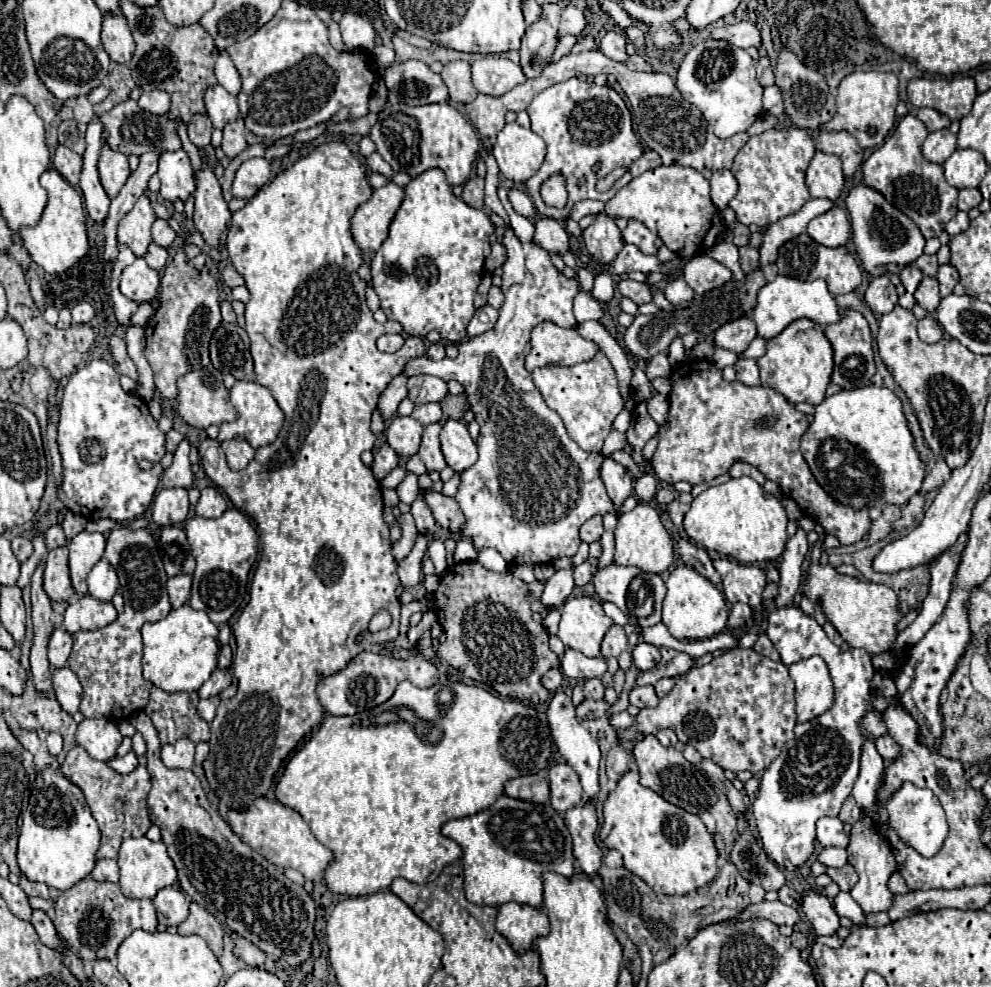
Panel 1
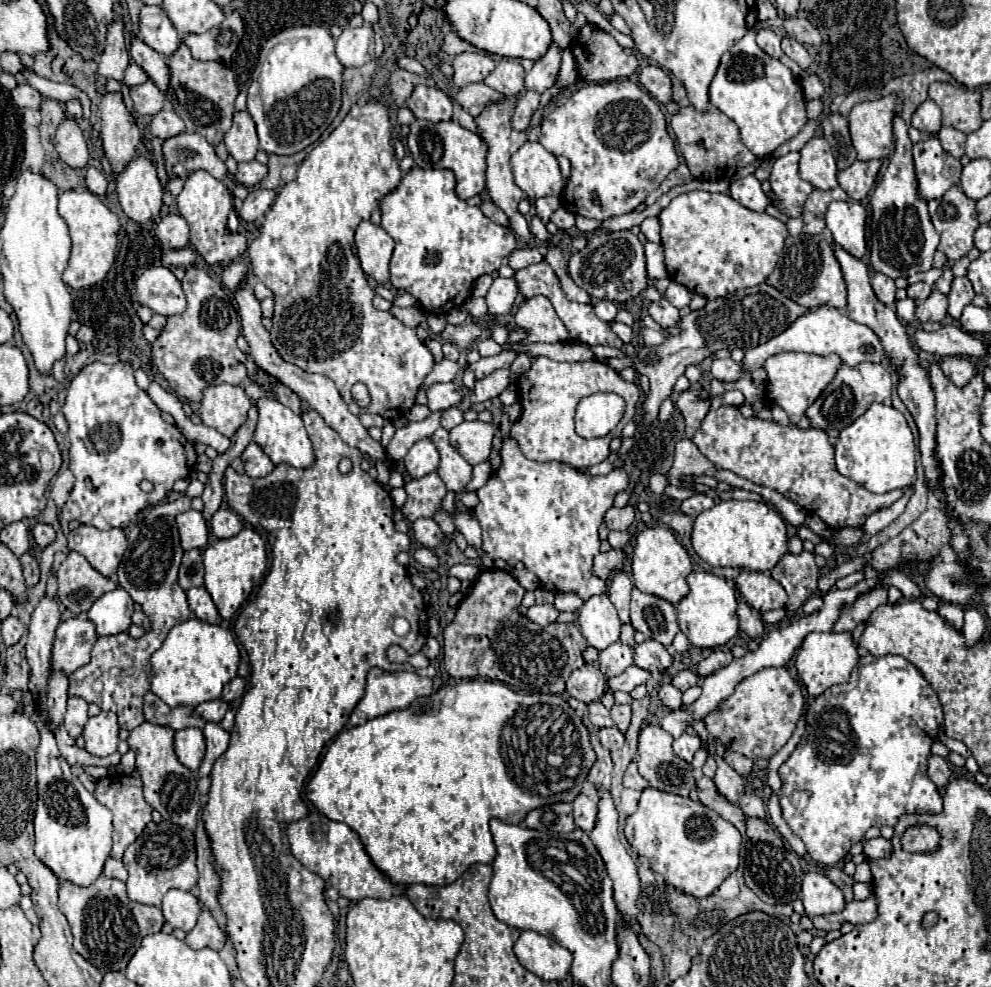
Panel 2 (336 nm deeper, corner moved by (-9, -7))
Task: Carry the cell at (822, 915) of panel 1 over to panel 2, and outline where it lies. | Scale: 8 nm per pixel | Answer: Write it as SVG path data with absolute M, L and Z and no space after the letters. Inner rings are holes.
M807 872L801 886L801 900L805 906L805 914L819 916L831 914L845 908L843 892L821 872Z

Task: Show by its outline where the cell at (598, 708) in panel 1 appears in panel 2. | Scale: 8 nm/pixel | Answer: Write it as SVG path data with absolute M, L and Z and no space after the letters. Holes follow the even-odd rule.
M615 726L600 729L598 737L602 746L609 750L620 749L625 743L624 734Z

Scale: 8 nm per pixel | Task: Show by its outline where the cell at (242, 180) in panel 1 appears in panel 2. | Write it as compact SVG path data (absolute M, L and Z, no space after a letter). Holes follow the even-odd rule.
M267 188L249 190L249 194L243 200L243 206L239 210L239 218L245 222L255 222L257 218L261 218L271 208L275 196L277 194L273 190L267 190Z

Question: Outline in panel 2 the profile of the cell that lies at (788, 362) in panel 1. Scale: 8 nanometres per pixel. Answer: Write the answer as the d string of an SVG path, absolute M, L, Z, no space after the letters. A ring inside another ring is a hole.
M787 352L779 356L771 356L763 368L767 372L767 396L777 402L787 414L791 424L797 424L805 410L819 398L819 394L827 388L827 384L833 380L835 372L839 370L841 358L837 354L817 356L817 354L805 354L805 352ZM773 384L773 392L771 392Z

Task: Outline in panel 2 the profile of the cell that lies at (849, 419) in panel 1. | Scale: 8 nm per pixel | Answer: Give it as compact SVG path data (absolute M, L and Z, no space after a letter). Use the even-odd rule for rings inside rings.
M877 402L871 404L863 416L859 416L853 424L849 424L847 428L843 428L839 432L833 448L835 448L837 472L851 478L853 482L865 486L869 492L885 494L889 490L909 488L915 482L915 440L913 440L911 428L907 426L905 416L889 404L877 404Z

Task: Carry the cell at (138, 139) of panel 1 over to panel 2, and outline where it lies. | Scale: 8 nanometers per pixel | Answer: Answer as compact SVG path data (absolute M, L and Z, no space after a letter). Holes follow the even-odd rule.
M177 134L163 140L163 158L169 178L179 177L186 179L191 172L203 168L211 172L217 180L227 176L227 168L223 160L215 154L213 146L199 134Z

